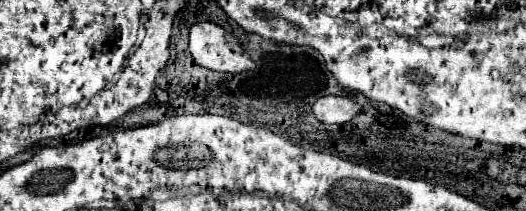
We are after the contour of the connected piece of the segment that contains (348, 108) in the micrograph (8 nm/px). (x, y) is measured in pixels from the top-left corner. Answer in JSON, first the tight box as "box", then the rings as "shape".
{"box":[312,96,364,126],"shape":[[[322,96],[312,106],[312,112],[320,122],[338,124],[338,126],[350,122],[362,110],[364,108],[358,102],[350,98],[342,98],[342,96]]]}

